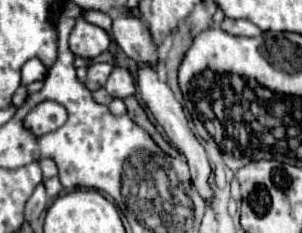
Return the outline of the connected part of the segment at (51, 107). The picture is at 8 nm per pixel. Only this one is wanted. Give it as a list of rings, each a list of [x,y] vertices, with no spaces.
[[[43,102],[35,110],[29,112],[29,132],[35,136],[43,136],[61,128],[67,122],[67,110],[57,102]]]

